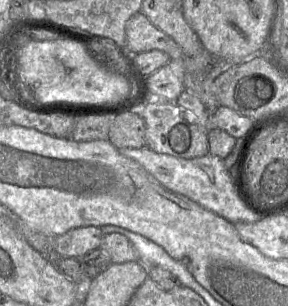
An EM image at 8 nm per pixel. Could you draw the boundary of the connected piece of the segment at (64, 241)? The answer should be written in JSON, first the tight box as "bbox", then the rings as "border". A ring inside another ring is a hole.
{"bbox":[56,227,103,258],"border":[[[99,227],[72,229],[56,237],[56,253],[59,257],[81,258],[90,251],[100,248],[103,236]]]}

